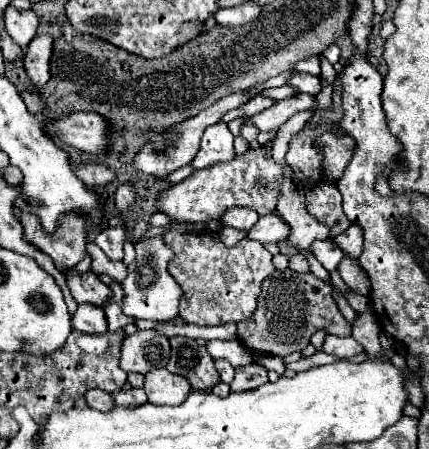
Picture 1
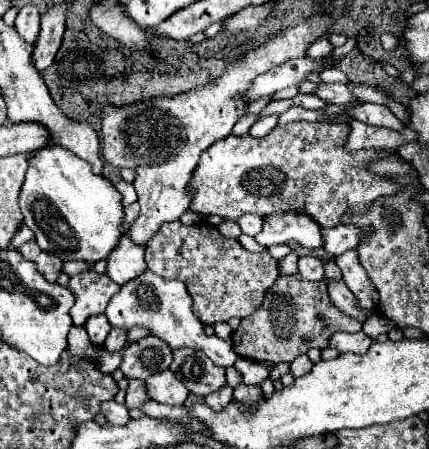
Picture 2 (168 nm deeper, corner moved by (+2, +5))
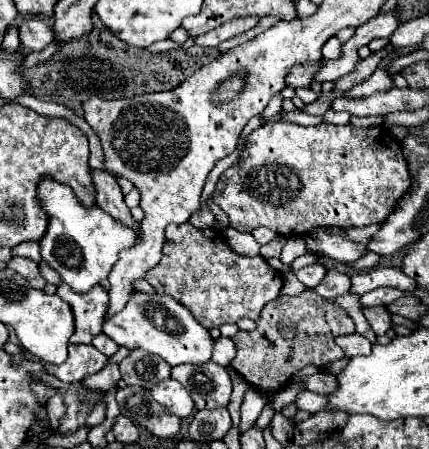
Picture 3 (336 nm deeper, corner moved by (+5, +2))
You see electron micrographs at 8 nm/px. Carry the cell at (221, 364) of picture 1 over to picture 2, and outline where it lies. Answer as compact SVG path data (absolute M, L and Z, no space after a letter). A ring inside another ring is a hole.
M149 269L121 287L121 291L111 299L105 317L113 327L123 331L129 331L133 327L145 327L153 337L165 341L171 351L197 349L221 367L229 367L237 361L235 351L231 349L231 341L223 341L217 335L205 335L205 325L193 313L193 299L187 293L185 285L181 281L167 281L163 277L155 277L155 273L151 273Z

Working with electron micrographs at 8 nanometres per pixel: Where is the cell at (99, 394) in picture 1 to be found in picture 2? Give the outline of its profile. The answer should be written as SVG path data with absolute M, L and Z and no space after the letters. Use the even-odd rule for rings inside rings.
M105 401L101 405L101 413L105 415L105 419L111 423L111 425L125 425L129 421L129 411L125 405L119 405L115 401Z

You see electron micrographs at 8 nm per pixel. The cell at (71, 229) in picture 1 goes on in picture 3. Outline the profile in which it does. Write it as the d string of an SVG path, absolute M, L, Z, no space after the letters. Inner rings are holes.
M14 256L10 262L8 262L8 268L12 268L14 272L18 272L20 276L24 276L32 288L44 288L46 286L46 280L42 278L40 274L40 268L34 260L30 258L22 258L22 256Z

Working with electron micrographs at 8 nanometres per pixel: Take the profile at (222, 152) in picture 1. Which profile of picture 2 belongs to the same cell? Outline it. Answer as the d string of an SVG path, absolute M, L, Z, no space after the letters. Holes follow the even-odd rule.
M313 15L303 23L295 23L293 27L267 37L263 45L241 53L207 87L191 89L175 97L153 97L149 101L139 101L123 107L103 107L101 155L113 167L127 167L135 171L133 187L139 195L141 213L131 223L129 239L133 243L147 245L147 241L161 229L163 223L179 221L179 217L189 211L193 199L189 183L193 171L197 169L199 157L215 141L227 137L237 119L245 115L249 103L243 95L251 87L253 79L289 59L305 57L309 45L327 35L331 23L331 15Z

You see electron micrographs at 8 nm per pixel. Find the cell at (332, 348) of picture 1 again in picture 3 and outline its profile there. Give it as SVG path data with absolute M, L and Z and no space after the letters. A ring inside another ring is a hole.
M358 332L348 334L348 336L338 336L336 344L344 350L346 358L352 358L352 356L358 356L358 354L368 356L370 348L372 348L372 344L362 334L358 334Z

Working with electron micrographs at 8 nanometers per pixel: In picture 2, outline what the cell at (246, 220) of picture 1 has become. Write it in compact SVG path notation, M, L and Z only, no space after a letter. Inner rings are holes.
M243 215L237 223L241 225L241 231L245 235L251 235L251 237L255 237L261 231L261 227L263 227L263 219L253 217L253 215Z

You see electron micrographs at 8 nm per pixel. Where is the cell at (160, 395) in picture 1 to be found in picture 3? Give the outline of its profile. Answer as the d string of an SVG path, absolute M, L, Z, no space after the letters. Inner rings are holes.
M174 378L162 380L152 388L152 398L162 404L168 412L178 418L186 418L194 412L194 402L184 386L180 386Z

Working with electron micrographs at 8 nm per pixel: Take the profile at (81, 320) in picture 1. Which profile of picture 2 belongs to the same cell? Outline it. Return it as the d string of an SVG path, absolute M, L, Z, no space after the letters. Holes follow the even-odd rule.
M99 315L99 317L91 317L91 321L87 321L85 329L89 333L89 339L95 345L103 345L105 343L105 337L111 331L111 325L107 325L107 317L105 315Z

